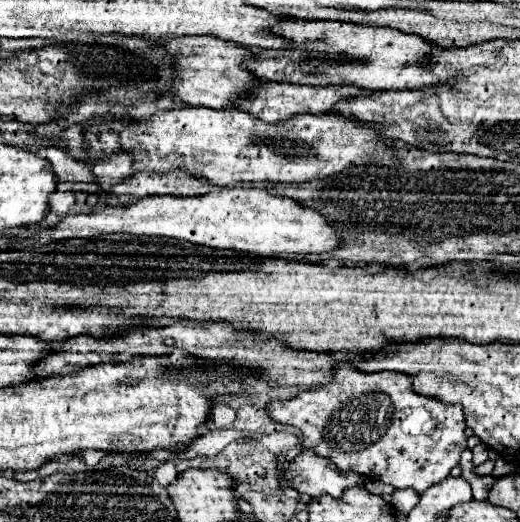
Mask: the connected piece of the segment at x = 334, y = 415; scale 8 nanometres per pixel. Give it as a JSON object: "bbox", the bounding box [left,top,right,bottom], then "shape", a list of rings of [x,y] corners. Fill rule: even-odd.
{"bbox":[267,364,467,494],"shape":[[[349,364],[335,368],[335,380],[319,386],[315,392],[303,392],[291,400],[273,400],[267,410],[275,422],[297,426],[305,440],[303,448],[315,450],[337,464],[341,472],[357,472],[367,478],[381,480],[393,488],[413,488],[419,494],[445,480],[453,466],[459,464],[461,452],[467,448],[465,417],[460,404],[445,404],[439,398],[423,396],[413,390],[413,378],[401,372],[359,372]]]}

